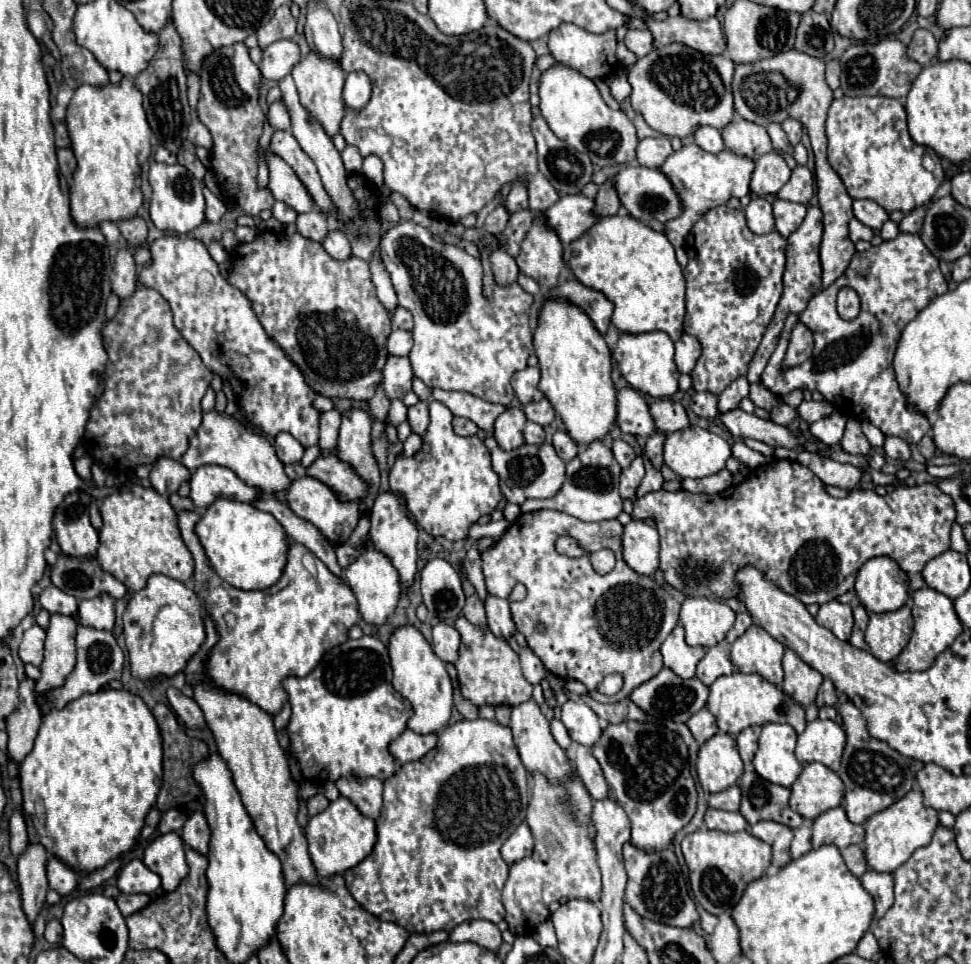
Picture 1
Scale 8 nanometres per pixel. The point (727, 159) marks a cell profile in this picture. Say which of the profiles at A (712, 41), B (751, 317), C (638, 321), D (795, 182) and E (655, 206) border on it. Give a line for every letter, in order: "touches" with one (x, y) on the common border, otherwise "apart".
A: apart
B: touches (698, 219)
C: touches (669, 240)
D: apart
E: touches (678, 194)

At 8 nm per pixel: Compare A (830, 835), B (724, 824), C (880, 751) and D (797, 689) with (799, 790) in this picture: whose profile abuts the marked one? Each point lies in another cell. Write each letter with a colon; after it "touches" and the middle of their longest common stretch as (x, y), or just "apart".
A: touches (824, 811)
B: apart
C: touches (843, 786)
D: apart

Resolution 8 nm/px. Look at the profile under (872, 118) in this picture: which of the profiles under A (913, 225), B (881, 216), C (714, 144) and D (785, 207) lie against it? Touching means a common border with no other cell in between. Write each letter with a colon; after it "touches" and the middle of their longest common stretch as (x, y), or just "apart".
A: touches (915, 208)
B: touches (874, 202)
C: apart
D: apart

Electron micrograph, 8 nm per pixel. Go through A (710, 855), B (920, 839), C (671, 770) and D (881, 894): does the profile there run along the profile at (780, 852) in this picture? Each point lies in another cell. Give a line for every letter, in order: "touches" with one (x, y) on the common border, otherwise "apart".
A: touches (764, 842)
B: apart
C: apart
D: apart

